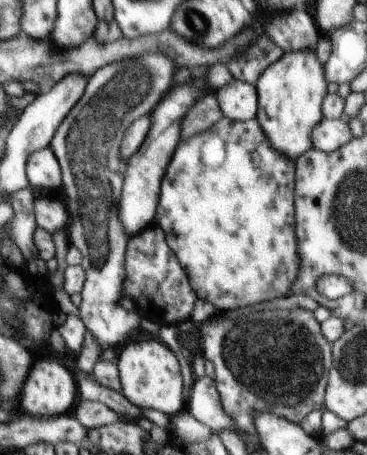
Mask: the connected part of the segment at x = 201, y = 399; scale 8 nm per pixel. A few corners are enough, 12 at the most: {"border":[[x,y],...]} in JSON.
{"border":[[195,379],[186,410],[214,433],[236,431],[215,380]]}

